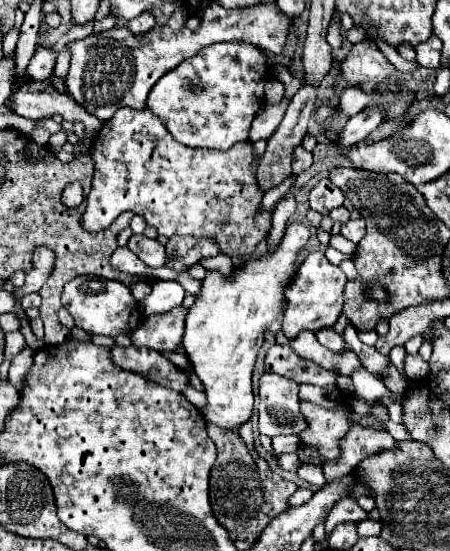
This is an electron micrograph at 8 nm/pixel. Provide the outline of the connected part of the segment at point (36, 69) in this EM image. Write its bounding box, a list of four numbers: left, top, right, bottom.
[28,48,56,80]

